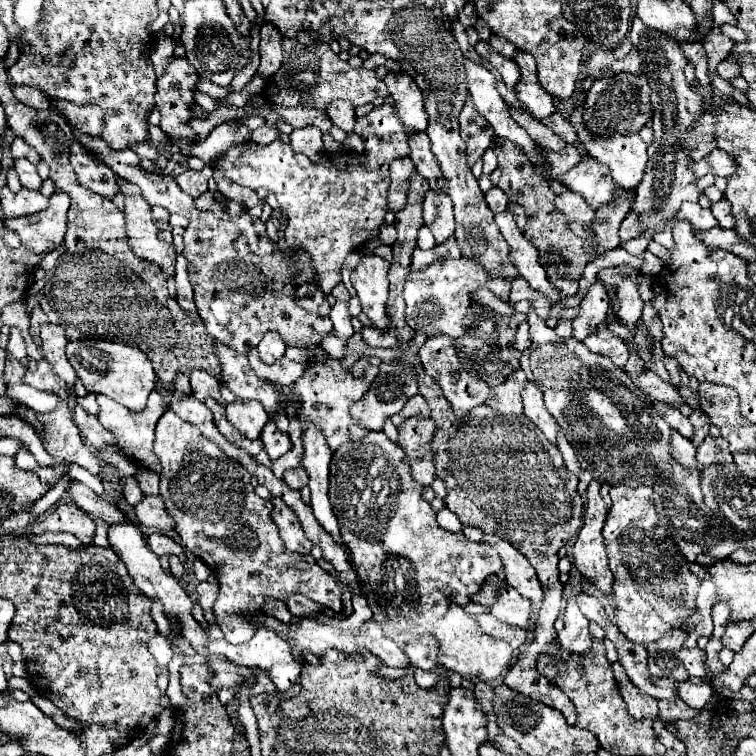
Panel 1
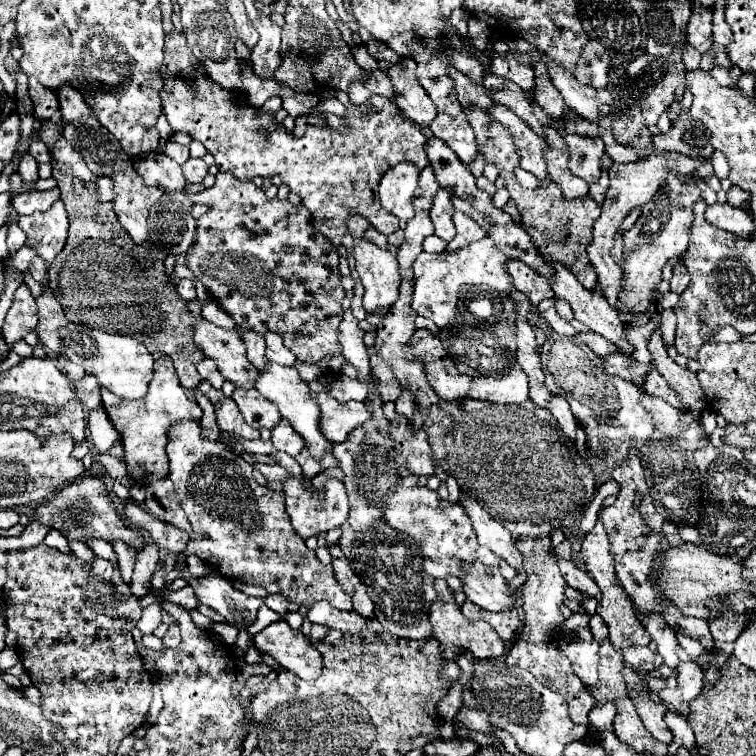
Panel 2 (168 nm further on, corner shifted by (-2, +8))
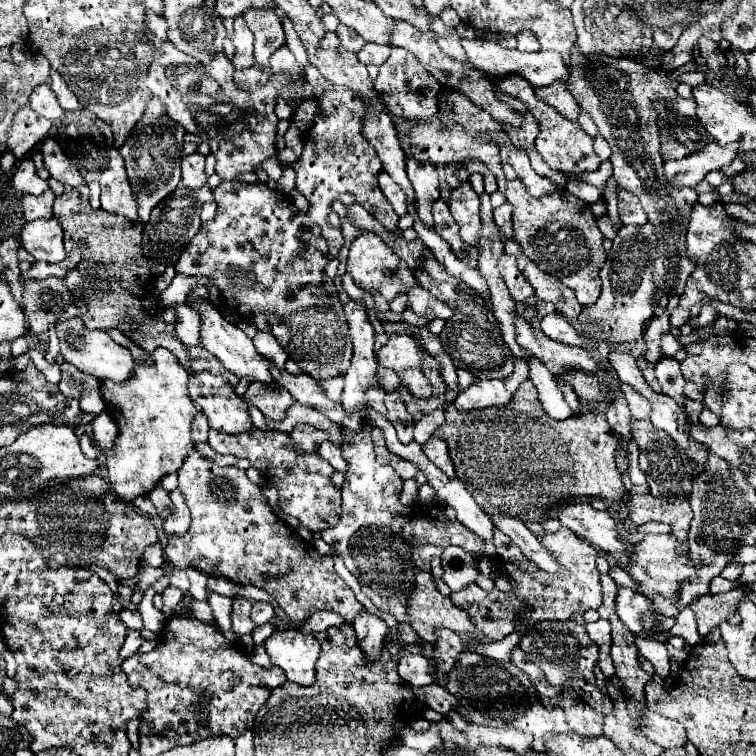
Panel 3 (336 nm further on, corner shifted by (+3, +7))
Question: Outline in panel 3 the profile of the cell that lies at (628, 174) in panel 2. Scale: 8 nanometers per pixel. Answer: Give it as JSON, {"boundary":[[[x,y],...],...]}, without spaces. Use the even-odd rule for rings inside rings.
{"boundary":[[[708,143],[704,149],[684,157],[684,159],[672,159],[664,161],[664,173],[674,187],[694,187],[700,183],[710,171],[718,171],[732,163],[736,157],[736,143],[730,145],[718,145]]]}

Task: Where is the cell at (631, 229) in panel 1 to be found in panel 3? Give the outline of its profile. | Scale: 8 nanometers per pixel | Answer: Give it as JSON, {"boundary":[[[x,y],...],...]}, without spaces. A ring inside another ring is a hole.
{"boundary":[[[620,189],[618,193],[618,213],[624,225],[642,225],[648,221],[638,197],[634,197],[624,189]]]}

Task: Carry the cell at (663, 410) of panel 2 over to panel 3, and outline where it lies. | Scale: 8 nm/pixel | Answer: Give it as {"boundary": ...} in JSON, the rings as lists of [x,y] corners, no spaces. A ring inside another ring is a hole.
{"boundary":[[[622,383],[620,389],[622,389],[622,393],[624,393],[626,401],[628,401],[632,417],[634,419],[648,419],[648,415],[650,415],[650,403],[648,403],[648,399],[642,397],[642,395],[638,395],[634,391],[634,387],[628,385],[628,383]]]}

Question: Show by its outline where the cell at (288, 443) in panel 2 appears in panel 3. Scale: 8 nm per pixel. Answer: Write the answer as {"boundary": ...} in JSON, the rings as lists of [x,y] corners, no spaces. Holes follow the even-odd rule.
{"boundary":[[[296,425],[292,433],[288,433],[298,449],[306,449],[306,453],[316,453],[318,445],[328,439],[326,431],[318,431],[310,425]]]}

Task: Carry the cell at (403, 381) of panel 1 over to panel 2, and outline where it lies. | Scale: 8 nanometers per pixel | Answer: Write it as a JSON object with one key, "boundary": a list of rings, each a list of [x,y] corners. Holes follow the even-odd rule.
{"boundary":[[[325,394],[325,404],[319,400],[319,406],[323,408],[323,432],[327,432],[327,436],[331,436],[331,442],[337,444],[347,440],[351,428],[357,428],[371,418],[365,402],[339,404]]]}

